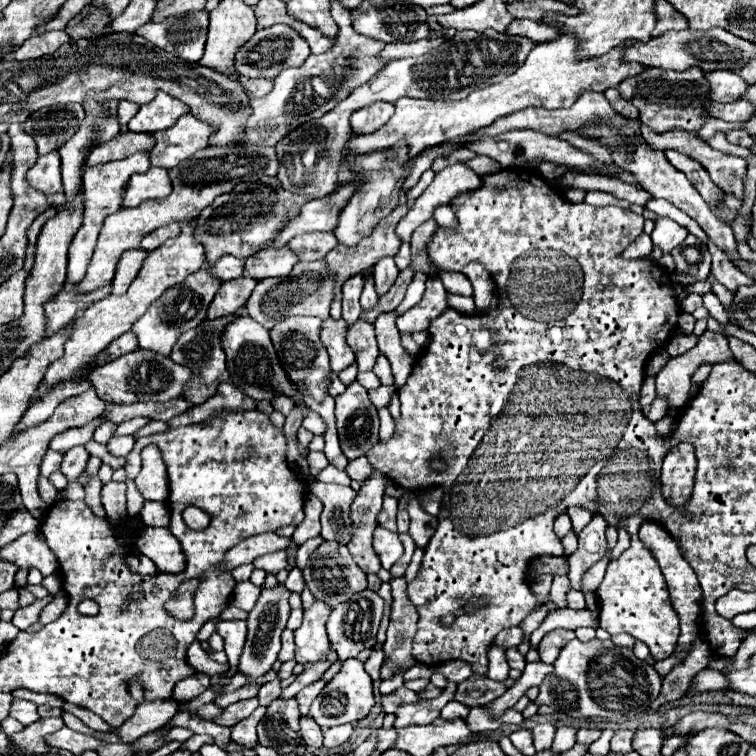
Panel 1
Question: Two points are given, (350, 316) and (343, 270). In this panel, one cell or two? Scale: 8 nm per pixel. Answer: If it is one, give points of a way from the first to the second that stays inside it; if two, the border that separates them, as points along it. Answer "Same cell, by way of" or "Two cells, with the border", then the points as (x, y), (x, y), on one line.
Two cells, with the border (341, 317), (342, 284), (352, 276), (364, 275)

